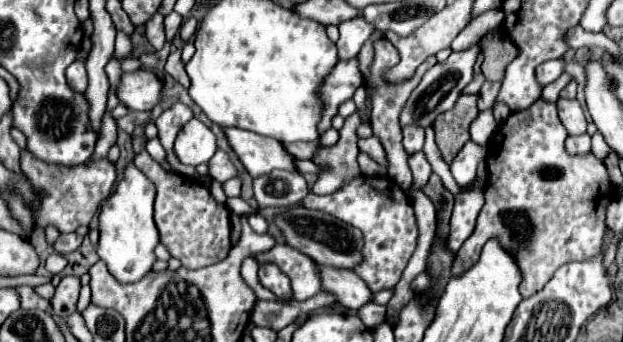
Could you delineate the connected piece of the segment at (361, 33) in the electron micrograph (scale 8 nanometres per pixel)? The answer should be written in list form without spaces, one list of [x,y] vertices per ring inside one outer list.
[[[355,17],[355,19],[343,21],[337,27],[339,27],[339,41],[337,41],[339,59],[357,57],[363,43],[377,31],[377,27],[367,23],[365,17]]]

